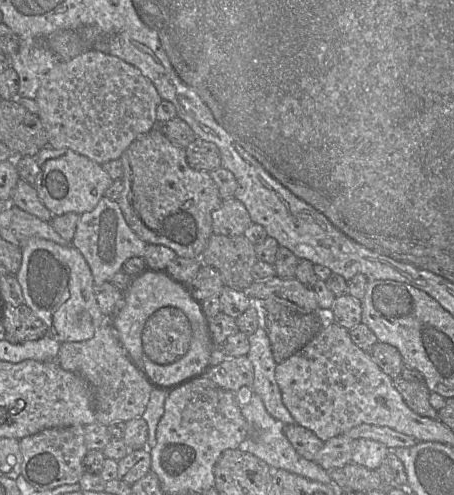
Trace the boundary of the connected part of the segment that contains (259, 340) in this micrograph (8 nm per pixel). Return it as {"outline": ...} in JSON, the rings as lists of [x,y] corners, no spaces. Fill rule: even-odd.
{"outline":[[[264,325],[248,336],[249,351],[246,356],[254,369],[252,392],[257,394],[267,412],[285,425],[295,424],[295,420],[284,406],[280,388],[275,380],[275,362],[270,341]]]}

